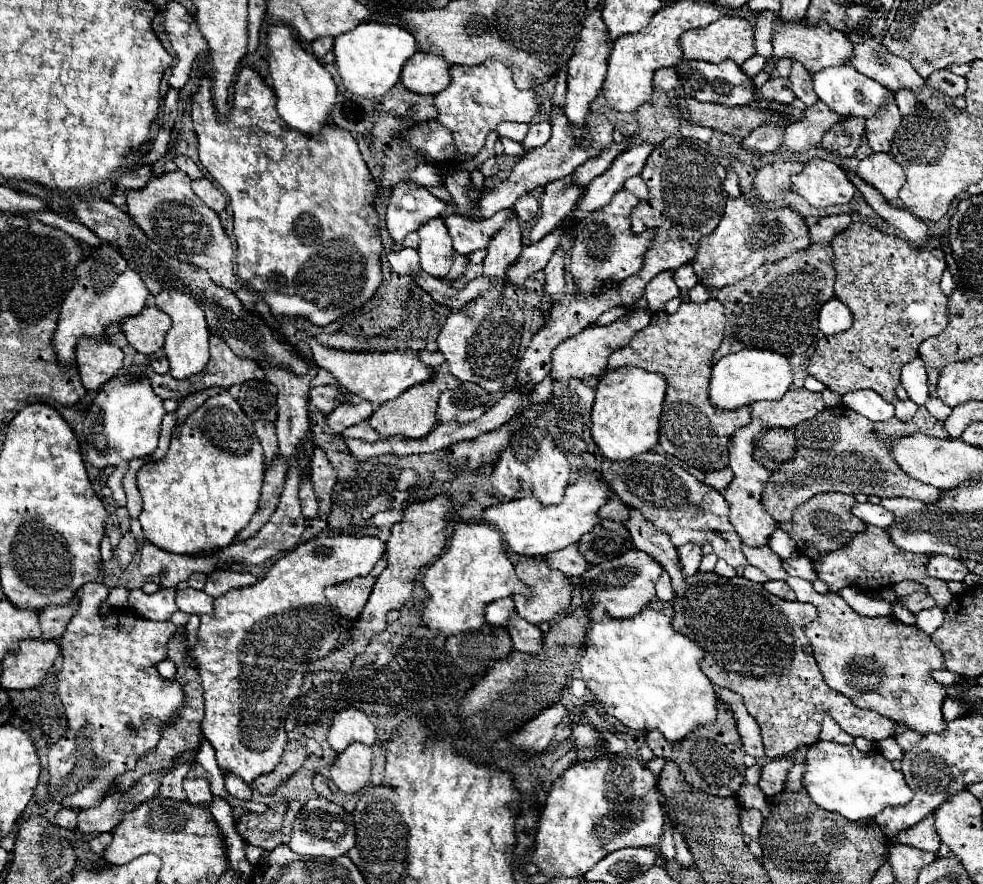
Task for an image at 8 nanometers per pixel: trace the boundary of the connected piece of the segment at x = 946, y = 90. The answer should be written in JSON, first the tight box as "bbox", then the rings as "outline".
{"bbox":[928,69,966,99],"outline":[[[940,69],[940,71],[936,71],[936,73],[932,73],[928,79],[928,85],[934,89],[934,91],[938,91],[938,93],[942,93],[946,99],[956,99],[956,97],[962,97],[964,95],[964,91],[966,91],[966,79],[964,77],[960,77],[960,75],[954,75],[952,71],[948,71],[948,69]]]}

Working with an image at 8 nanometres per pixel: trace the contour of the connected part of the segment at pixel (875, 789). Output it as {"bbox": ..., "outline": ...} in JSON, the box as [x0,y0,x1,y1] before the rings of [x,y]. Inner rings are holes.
{"bbox":[802,741,914,821],"outline":[[[818,741],[806,753],[806,773],[802,785],[814,803],[826,811],[836,811],[850,821],[872,819],[886,807],[900,807],[912,801],[914,791],[908,787],[902,771],[896,771],[880,751],[862,753],[854,745]]]}

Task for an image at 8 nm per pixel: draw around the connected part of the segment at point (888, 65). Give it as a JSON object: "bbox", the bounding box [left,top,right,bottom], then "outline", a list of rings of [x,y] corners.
{"bbox":[850,33,924,93],"outline":[[[852,33],[850,39],[854,45],[854,61],[850,63],[862,75],[876,79],[892,91],[910,89],[912,93],[918,93],[924,89],[924,79],[914,71],[914,67],[886,51],[882,43],[874,41],[872,37],[860,37]]]}

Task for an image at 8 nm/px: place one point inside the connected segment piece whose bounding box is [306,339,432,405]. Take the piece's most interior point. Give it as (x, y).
(376, 377)

